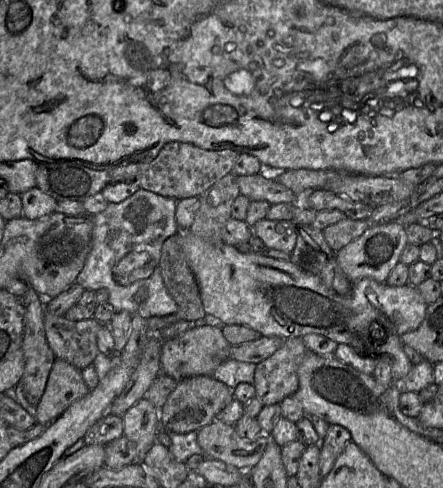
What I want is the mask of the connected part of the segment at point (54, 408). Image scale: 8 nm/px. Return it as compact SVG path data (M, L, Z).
M55 359L44 393L35 406L36 422L49 425L89 391L81 370L63 359Z

